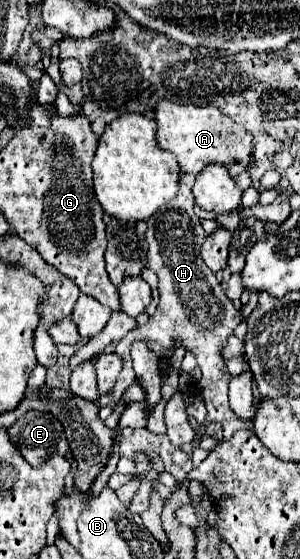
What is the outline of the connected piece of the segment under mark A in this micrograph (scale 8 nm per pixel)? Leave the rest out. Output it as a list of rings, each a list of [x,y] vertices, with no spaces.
[[[164,99],[156,105],[156,121],[158,121],[156,139],[160,147],[178,157],[178,165],[184,173],[198,175],[206,165],[222,163],[236,177],[242,171],[246,171],[252,161],[254,137],[244,127],[234,123],[230,117],[222,115],[216,107],[180,105]]]

